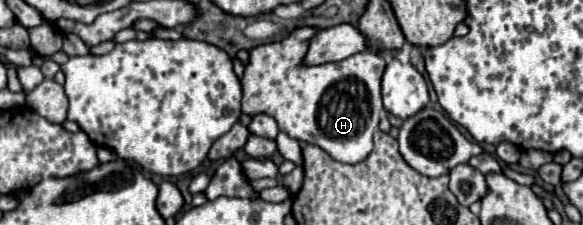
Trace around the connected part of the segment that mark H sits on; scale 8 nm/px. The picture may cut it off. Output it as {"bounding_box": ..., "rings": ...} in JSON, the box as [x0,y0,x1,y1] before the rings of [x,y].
{"bounding_box":[241,28,385,164],"rings":[[[297,28],[289,38],[281,42],[271,42],[257,46],[251,52],[249,64],[245,68],[241,86],[243,100],[241,112],[247,116],[255,116],[257,112],[265,112],[275,118],[281,132],[289,134],[299,142],[309,142],[323,148],[333,160],[343,164],[359,164],[373,150],[373,132],[379,126],[379,116],[383,110],[381,104],[381,76],[385,70],[385,58],[377,56],[377,52],[359,52],[341,62],[321,64],[321,66],[303,66],[303,56],[307,52],[309,40],[317,30],[313,28]]]}

